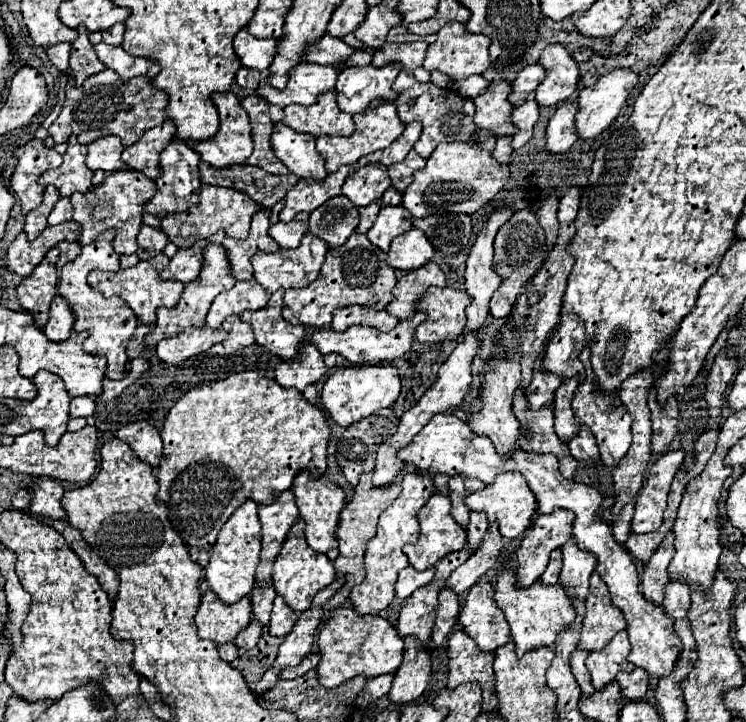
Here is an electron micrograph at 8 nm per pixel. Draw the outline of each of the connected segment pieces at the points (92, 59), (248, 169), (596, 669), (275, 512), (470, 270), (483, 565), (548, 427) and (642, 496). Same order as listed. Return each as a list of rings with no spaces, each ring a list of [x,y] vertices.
[[[79,26],[77,32],[79,32],[79,36],[73,42],[73,50],[71,50],[71,76],[75,78],[75,84],[81,86],[85,78],[89,78],[97,72],[103,72],[105,66],[95,56],[93,44],[89,42],[87,28]]]
[[[201,162],[201,182],[213,184],[213,186],[227,186],[233,190],[241,190],[251,196],[261,206],[275,206],[283,200],[285,192],[289,192],[297,182],[299,176],[285,174],[275,176],[269,174],[257,166],[249,164],[233,164],[231,168],[213,168],[205,162]]]
[[[623,630],[623,632],[619,632],[617,636],[611,638],[611,642],[607,644],[607,648],[589,654],[587,668],[591,672],[595,690],[601,690],[605,684],[609,684],[611,680],[615,680],[615,676],[619,672],[631,672],[635,668],[627,660],[629,652],[631,652],[629,638],[627,638],[627,632]]]
[[[279,492],[273,504],[259,508],[259,522],[263,532],[263,550],[257,566],[257,582],[271,582],[271,568],[281,552],[287,532],[297,522],[299,510],[291,492]]]
[[[503,206],[503,208],[497,208],[489,220],[487,220],[487,226],[485,230],[477,236],[477,242],[475,246],[471,248],[469,252],[469,258],[467,258],[467,270],[465,270],[465,288],[467,288],[467,294],[471,296],[471,306],[467,306],[467,326],[463,330],[463,336],[469,334],[469,332],[475,332],[481,328],[481,324],[485,322],[487,314],[489,314],[489,300],[493,296],[493,292],[499,288],[501,284],[501,276],[493,270],[493,240],[495,240],[495,234],[497,230],[511,218],[515,210],[511,206]]]
[[[491,522],[481,546],[471,554],[471,558],[467,562],[463,562],[447,578],[447,588],[451,588],[457,594],[467,592],[497,562],[497,556],[499,556],[501,548],[503,548],[503,538],[499,534],[497,524]]]
[[[519,386],[519,392],[515,392],[513,410],[519,420],[519,448],[539,454],[551,452],[559,456],[559,470],[565,478],[571,480],[577,472],[577,460],[569,454],[567,444],[563,444],[559,436],[555,436],[551,404],[547,408],[531,412],[527,408],[527,396],[523,392],[523,386]]]
[[[669,450],[657,462],[651,464],[649,476],[639,490],[635,502],[635,516],[631,520],[631,530],[637,534],[655,532],[663,522],[663,510],[667,504],[669,486],[683,462],[683,450]]]

